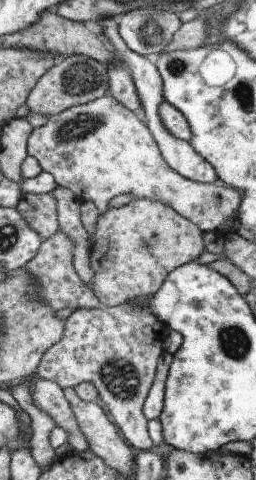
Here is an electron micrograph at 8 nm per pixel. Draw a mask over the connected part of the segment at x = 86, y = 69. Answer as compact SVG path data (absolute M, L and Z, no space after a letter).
M84 55L61 57L35 82L35 86L27 96L25 106L33 114L60 114L75 104L85 104L103 97L108 92L108 73L99 62Z

